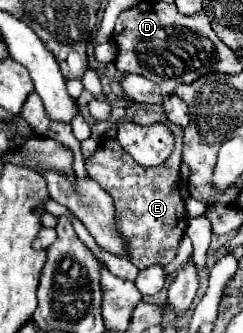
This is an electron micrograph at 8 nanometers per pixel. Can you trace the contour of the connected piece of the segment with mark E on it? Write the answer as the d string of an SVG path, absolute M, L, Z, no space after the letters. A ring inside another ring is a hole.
M139 110L133 121L142 126L149 126L156 122L164 122L176 136L174 154L160 166L144 168L138 166L114 138L100 142L98 150L86 160L88 174L96 180L106 192L112 194L118 228L122 236L130 244L130 260L134 266L148 268L150 264L168 264L174 260L178 252L178 244L186 232L188 216L184 208L184 200L180 196L180 164L182 164L182 146L184 146L184 130L176 130L174 124L166 118L164 112Z

